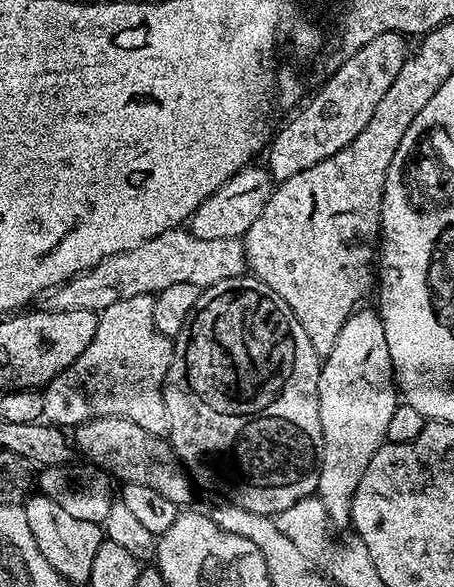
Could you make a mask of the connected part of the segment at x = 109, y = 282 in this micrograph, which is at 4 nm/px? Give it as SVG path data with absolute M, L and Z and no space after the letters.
M186 229L168 230L126 255L113 255L94 266L89 277L89 302L69 302L69 310L100 312L119 299L156 294L179 282L189 282L204 288L228 281L231 279L233 255L231 239L202 244Z

